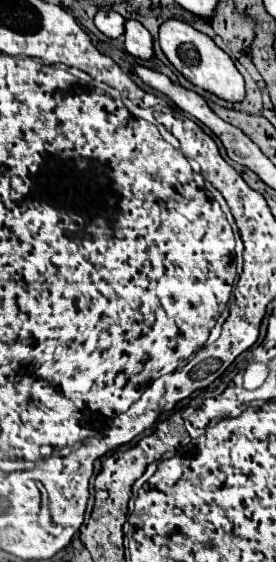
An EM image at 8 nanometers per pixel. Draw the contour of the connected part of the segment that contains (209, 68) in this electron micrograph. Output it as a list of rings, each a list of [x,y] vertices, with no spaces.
[[[169,18],[161,24],[159,28],[159,44],[161,50],[165,52],[167,60],[195,86],[209,90],[213,94],[217,94],[223,100],[229,102],[239,102],[245,96],[245,82],[243,76],[239,74],[239,70],[235,68],[233,60],[213,42],[213,38],[209,38],[207,34],[195,30],[193,26],[189,26],[187,22],[181,22],[177,18]]]

